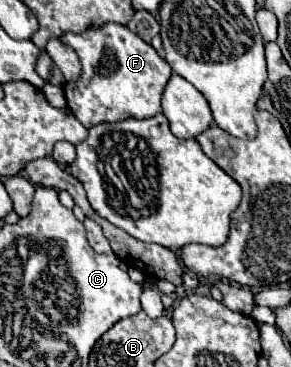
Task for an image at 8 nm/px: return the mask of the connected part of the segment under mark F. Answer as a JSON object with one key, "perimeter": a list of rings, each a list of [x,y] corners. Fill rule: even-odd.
{"perimeter":[[[106,23],[100,29],[88,29],[80,35],[66,33],[62,41],[70,45],[80,61],[82,75],[78,81],[64,85],[64,95],[68,109],[84,127],[94,127],[100,123],[114,123],[124,119],[148,119],[162,111],[160,97],[172,75],[170,65],[158,57],[152,45],[142,41],[128,27],[118,23]]]}

